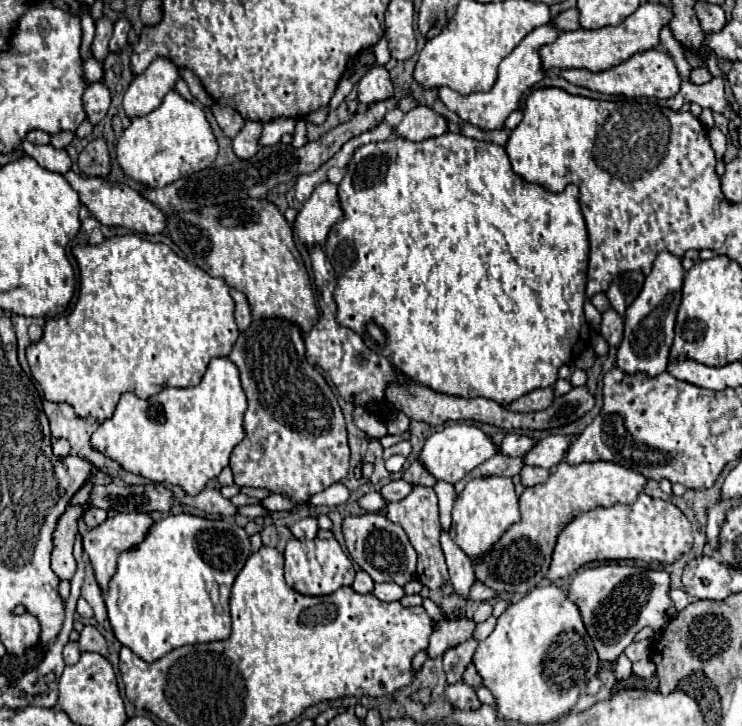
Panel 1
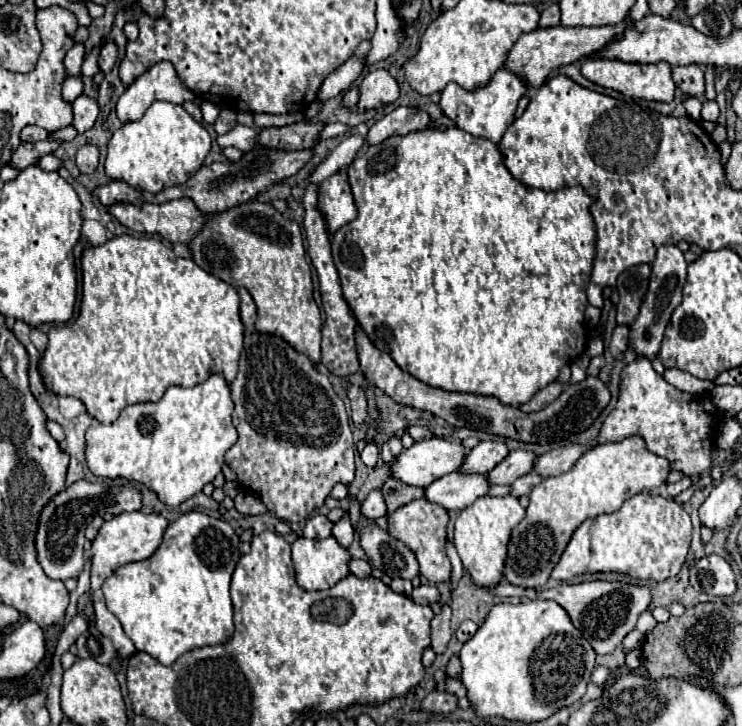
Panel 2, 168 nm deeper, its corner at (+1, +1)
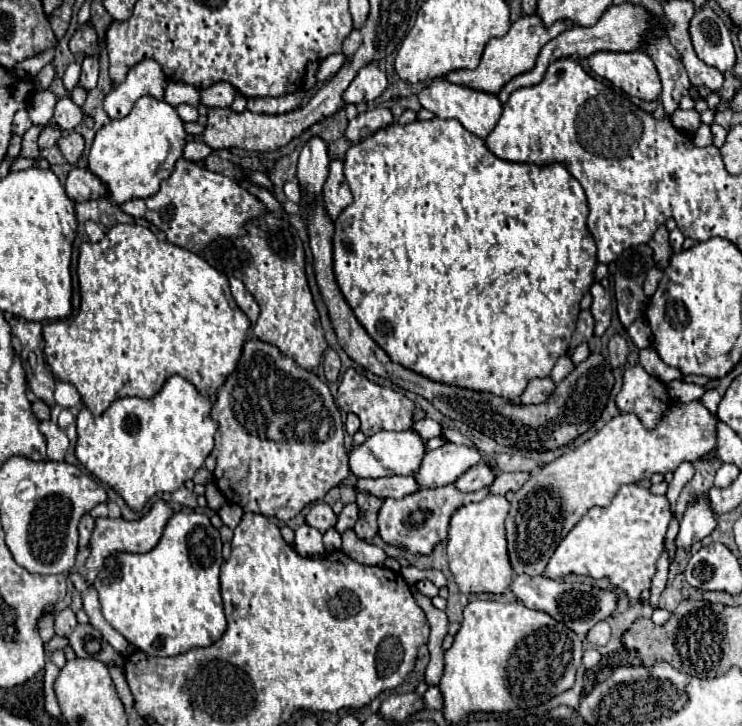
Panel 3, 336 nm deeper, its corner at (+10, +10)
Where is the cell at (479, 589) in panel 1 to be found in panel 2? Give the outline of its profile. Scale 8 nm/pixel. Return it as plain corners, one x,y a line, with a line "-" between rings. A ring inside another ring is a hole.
591,580
591,582
579,582
579,584
561,584
551,590
533,592
523,590
519,586
511,586
509,582
499,582
497,586
487,588
493,596
507,598
507,596
519,596
519,598
551,598
559,602
571,622
577,630
591,642
593,650
597,654
611,654
623,638
635,630
637,618
649,608
651,604
651,588
649,586
637,586
637,584
625,584
625,582
609,582
609,580

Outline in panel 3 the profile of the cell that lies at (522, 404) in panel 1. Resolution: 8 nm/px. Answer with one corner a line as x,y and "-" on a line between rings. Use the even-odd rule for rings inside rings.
544,377
544,379
534,379
530,381
530,385
526,387
526,391
522,393
520,397
520,403
526,403
526,405
540,405
548,399
548,395
554,391
554,381
550,377

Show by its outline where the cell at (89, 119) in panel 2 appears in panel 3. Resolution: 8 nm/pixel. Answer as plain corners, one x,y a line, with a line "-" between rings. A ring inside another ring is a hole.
64,97
64,99
60,99
60,101
56,103
52,121
54,121
62,131
72,131
72,129
82,121
82,109
80,109
70,97

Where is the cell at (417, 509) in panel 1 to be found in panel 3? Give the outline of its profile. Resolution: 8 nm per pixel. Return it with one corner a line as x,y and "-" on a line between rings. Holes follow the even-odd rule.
454,485
438,487
438,489
420,489
402,499
386,499
378,511
378,535
384,543
402,547
414,555
430,555
432,549
446,539
450,517
456,509
466,505
468,501
482,501
488,495
488,489
480,489
474,493
462,493
454,489

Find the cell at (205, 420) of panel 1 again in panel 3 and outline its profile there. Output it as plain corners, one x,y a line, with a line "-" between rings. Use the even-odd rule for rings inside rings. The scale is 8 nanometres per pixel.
174,375
152,399
118,399
100,417
94,417
86,407
82,407
76,417
76,457
96,479
112,487
132,511
140,511
150,497
154,497
156,493
176,491
204,465
204,459
214,447
214,433
218,429
218,425
210,419
210,405
212,401
204,399
190,381

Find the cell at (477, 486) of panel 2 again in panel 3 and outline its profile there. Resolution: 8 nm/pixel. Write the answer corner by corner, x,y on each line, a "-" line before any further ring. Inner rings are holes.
396,475
396,477
380,477
380,479
358,479
354,489
356,489
356,493
366,491
380,499
386,499
386,497
400,499
410,493
416,493
420,489
420,485
414,481
412,475
410,477

